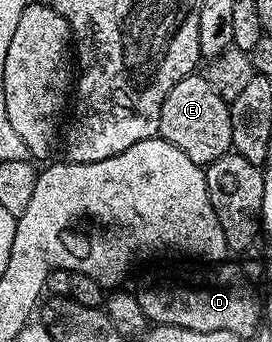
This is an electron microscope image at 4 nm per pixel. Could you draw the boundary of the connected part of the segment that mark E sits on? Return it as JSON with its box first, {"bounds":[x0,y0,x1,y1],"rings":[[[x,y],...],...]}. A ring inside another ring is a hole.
{"bounds":[159,73,232,165],"rings":[[[193,73],[178,81],[170,93],[166,93],[166,101],[162,101],[162,117],[160,118],[159,138],[170,141],[190,161],[207,165],[218,161],[218,157],[232,151],[230,137],[230,105],[210,86],[207,77]]]}

